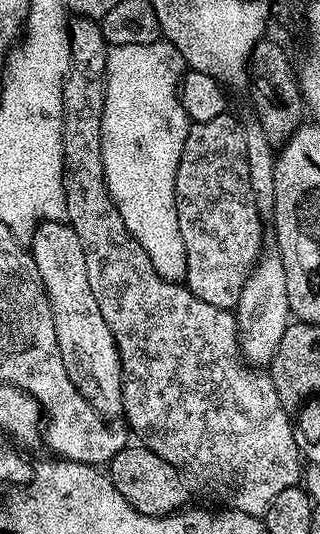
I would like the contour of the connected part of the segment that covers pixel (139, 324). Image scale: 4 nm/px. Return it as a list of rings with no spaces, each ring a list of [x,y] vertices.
[[[79,16],[71,19],[68,24],[70,33],[70,69],[64,82],[64,126],[62,127],[62,145],[64,146],[64,183],[66,186],[66,220],[70,228],[76,230],[80,238],[80,246],[84,246],[84,263],[88,266],[88,286],[92,286],[92,294],[96,294],[96,306],[100,306],[100,314],[104,314],[104,322],[108,322],[108,330],[112,330],[112,338],[118,347],[122,359],[122,410],[129,431],[138,435],[137,443],[141,447],[152,450],[160,458],[164,458],[173,466],[182,479],[186,481],[191,493],[207,496],[210,500],[219,500],[226,510],[243,512],[249,516],[265,517],[268,506],[272,506],[272,498],[280,494],[280,490],[295,487],[303,479],[304,464],[298,461],[299,437],[288,409],[280,402],[276,394],[276,386],[272,382],[269,371],[259,370],[251,366],[240,355],[238,347],[238,318],[229,308],[217,308],[192,294],[185,283],[166,280],[152,266],[148,254],[144,254],[144,246],[132,238],[128,226],[124,226],[124,218],[120,218],[120,210],[112,202],[108,194],[108,186],[104,178],[104,162],[102,161],[102,111],[106,97],[106,53],[108,45],[102,33],[101,23],[97,19]]]

